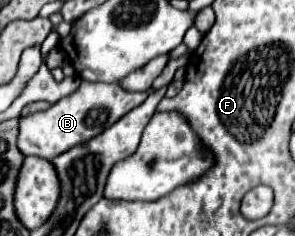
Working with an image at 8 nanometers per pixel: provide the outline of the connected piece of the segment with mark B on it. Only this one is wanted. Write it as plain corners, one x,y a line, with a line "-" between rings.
83,81
77,91
71,95
59,99
49,109
31,113
27,117
19,119
19,135
17,135
17,147
23,155
35,155
43,159
53,159
71,147
85,143
93,139
95,135
109,129
113,123
117,123
125,113
139,107
149,93
131,93
125,91
119,83
89,83

